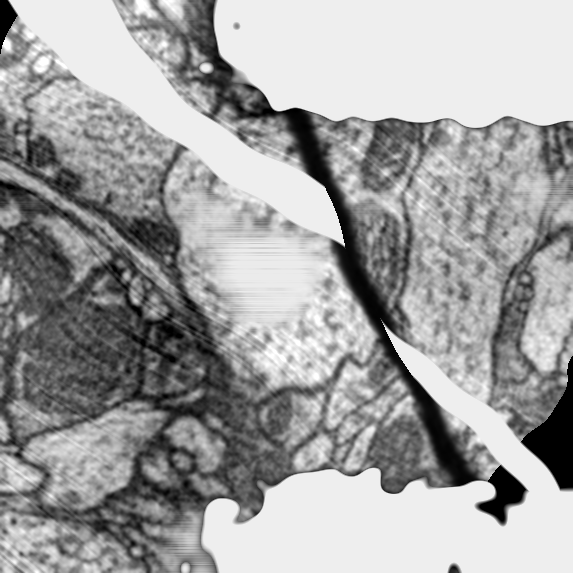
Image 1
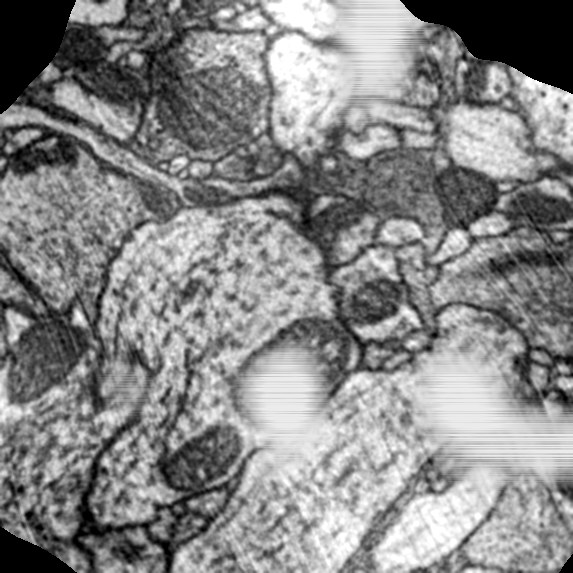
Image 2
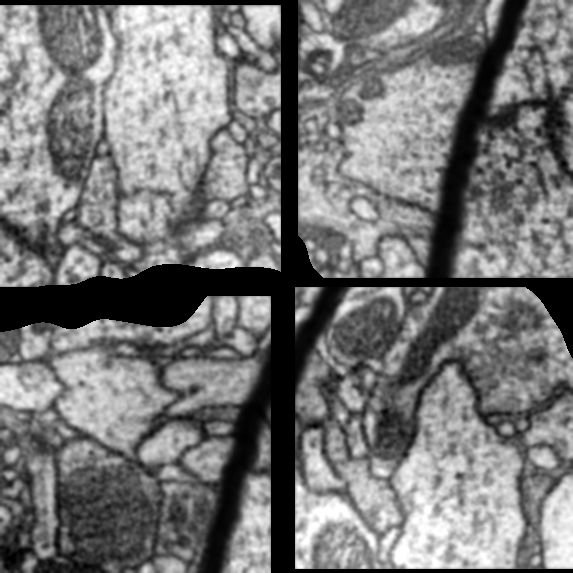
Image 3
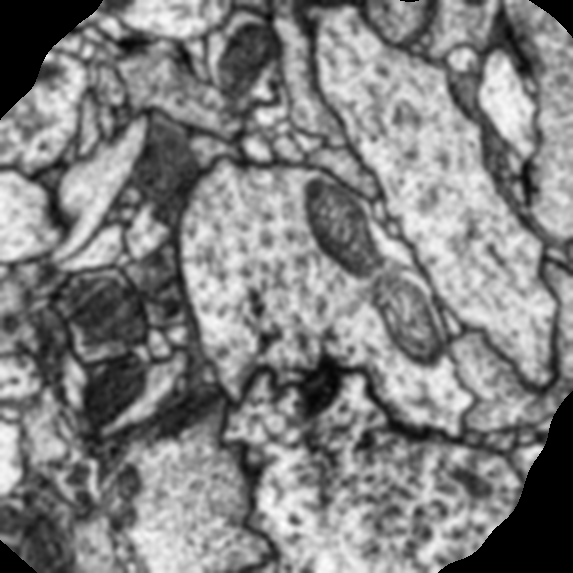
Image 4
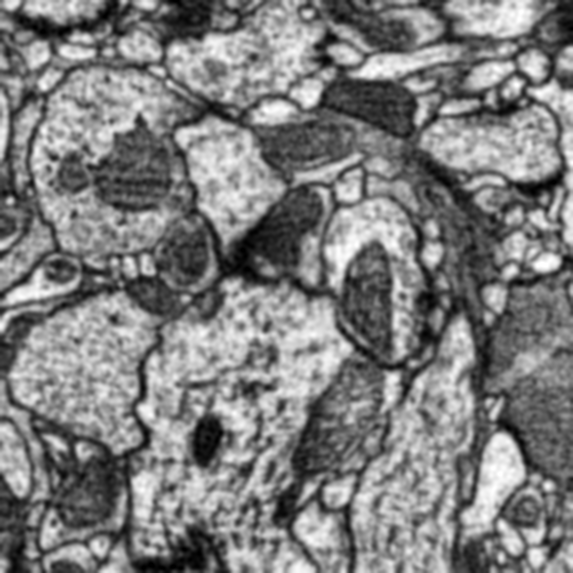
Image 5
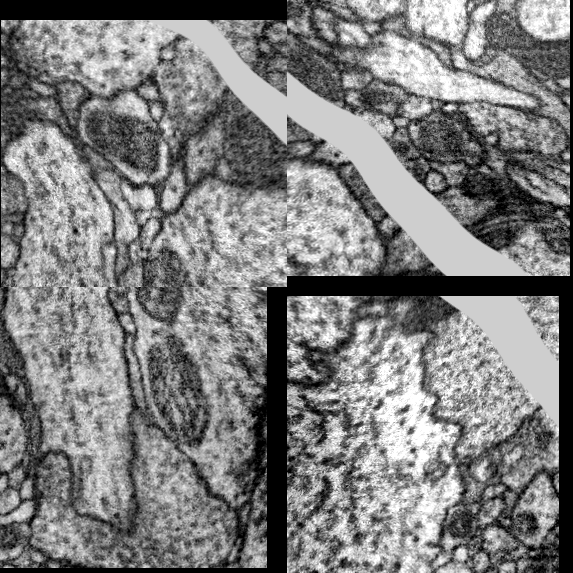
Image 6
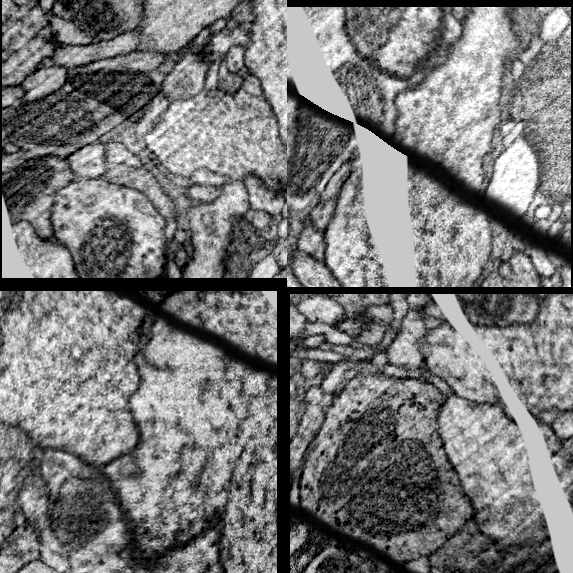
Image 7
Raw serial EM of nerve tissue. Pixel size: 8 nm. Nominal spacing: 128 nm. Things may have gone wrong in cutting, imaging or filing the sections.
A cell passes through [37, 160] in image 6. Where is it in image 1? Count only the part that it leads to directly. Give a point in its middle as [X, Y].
[476, 197]

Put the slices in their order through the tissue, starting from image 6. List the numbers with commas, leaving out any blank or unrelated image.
6, 4, 3, 1, 2, 7, 5

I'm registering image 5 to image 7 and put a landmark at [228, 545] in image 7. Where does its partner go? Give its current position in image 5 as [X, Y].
[221, 533]

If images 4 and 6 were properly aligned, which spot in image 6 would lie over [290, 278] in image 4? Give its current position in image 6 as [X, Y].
[231, 296]

